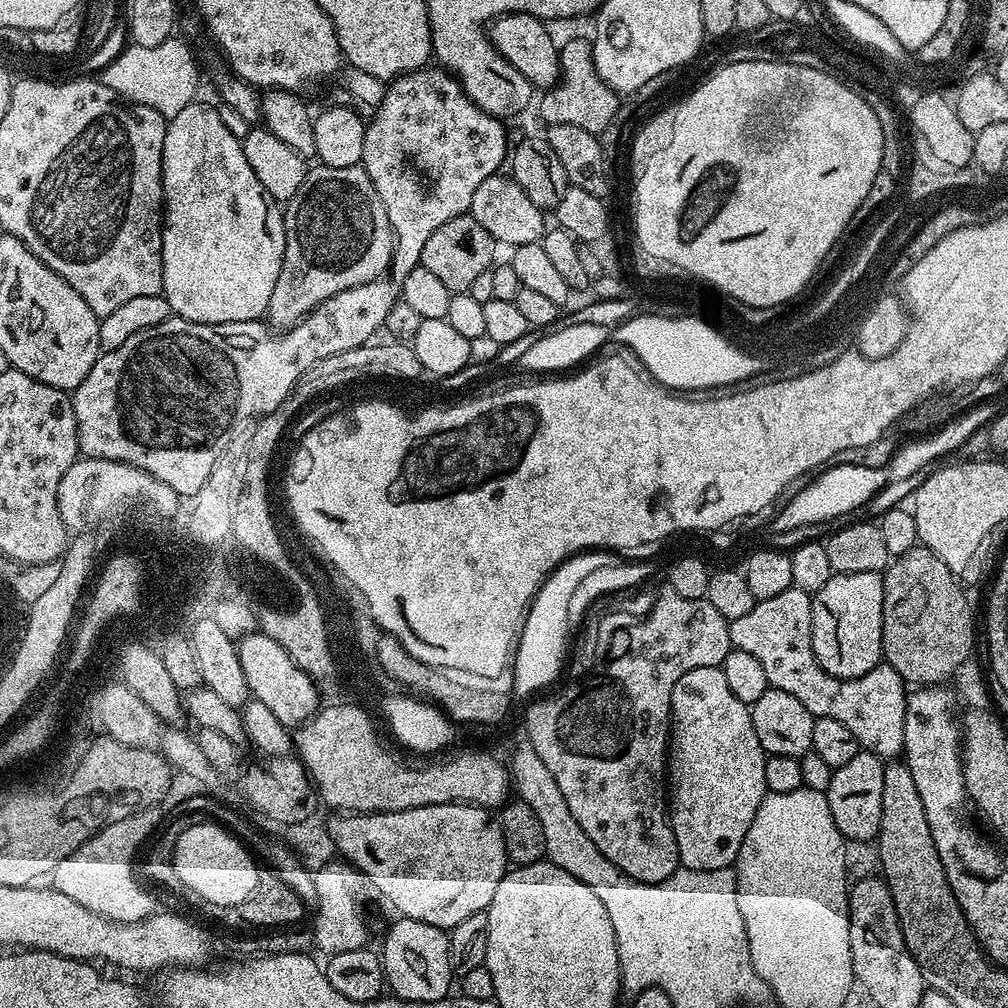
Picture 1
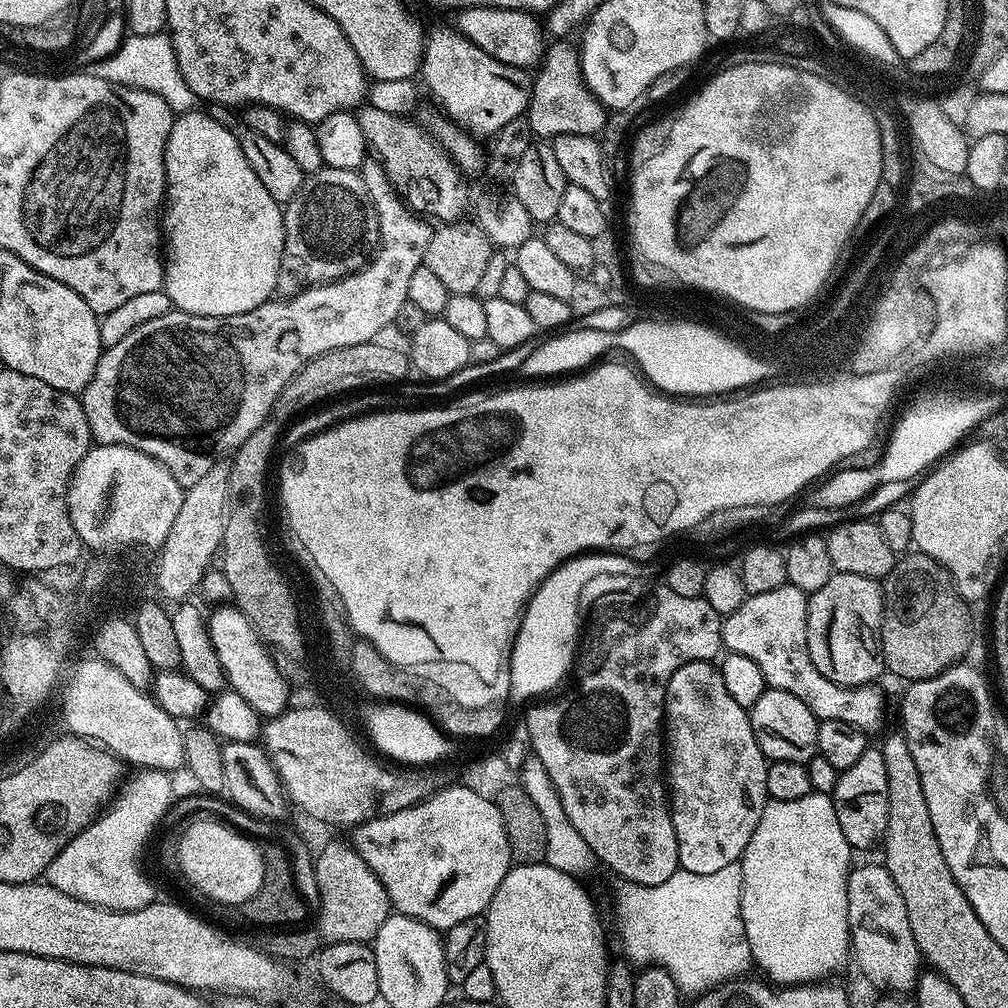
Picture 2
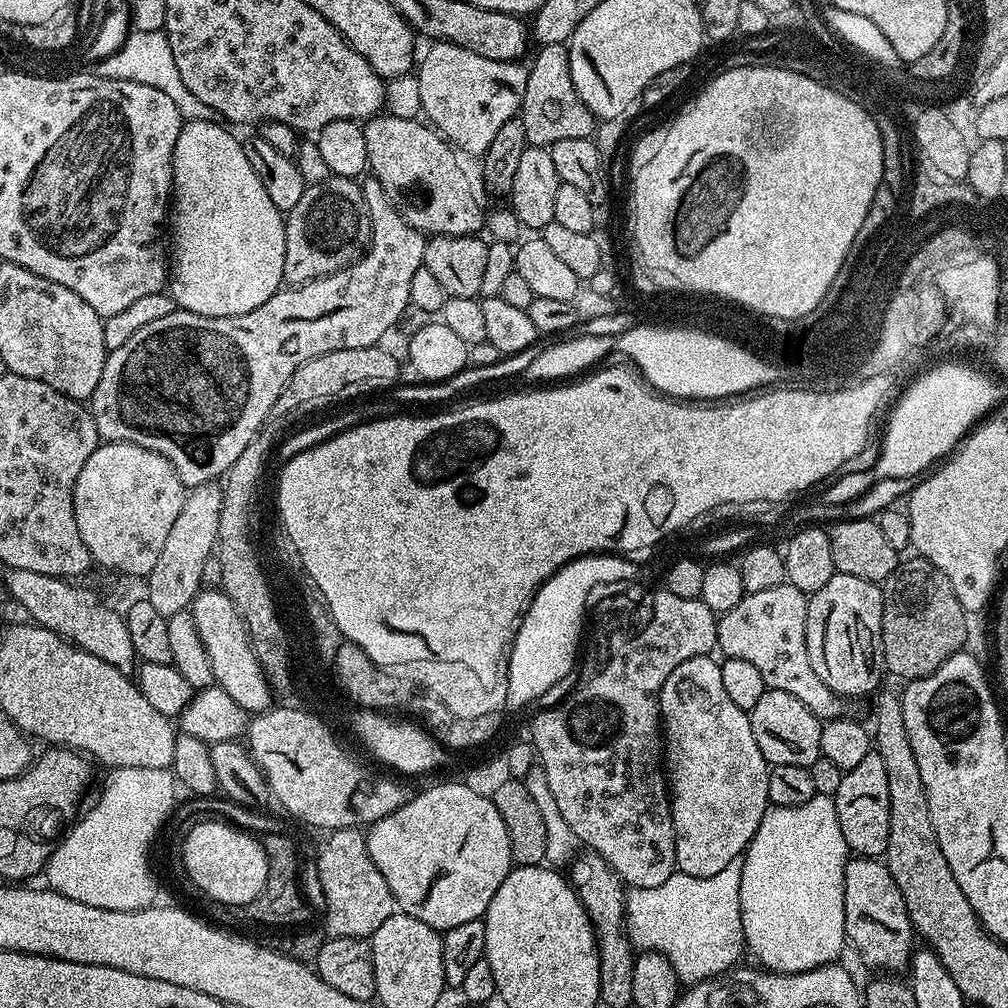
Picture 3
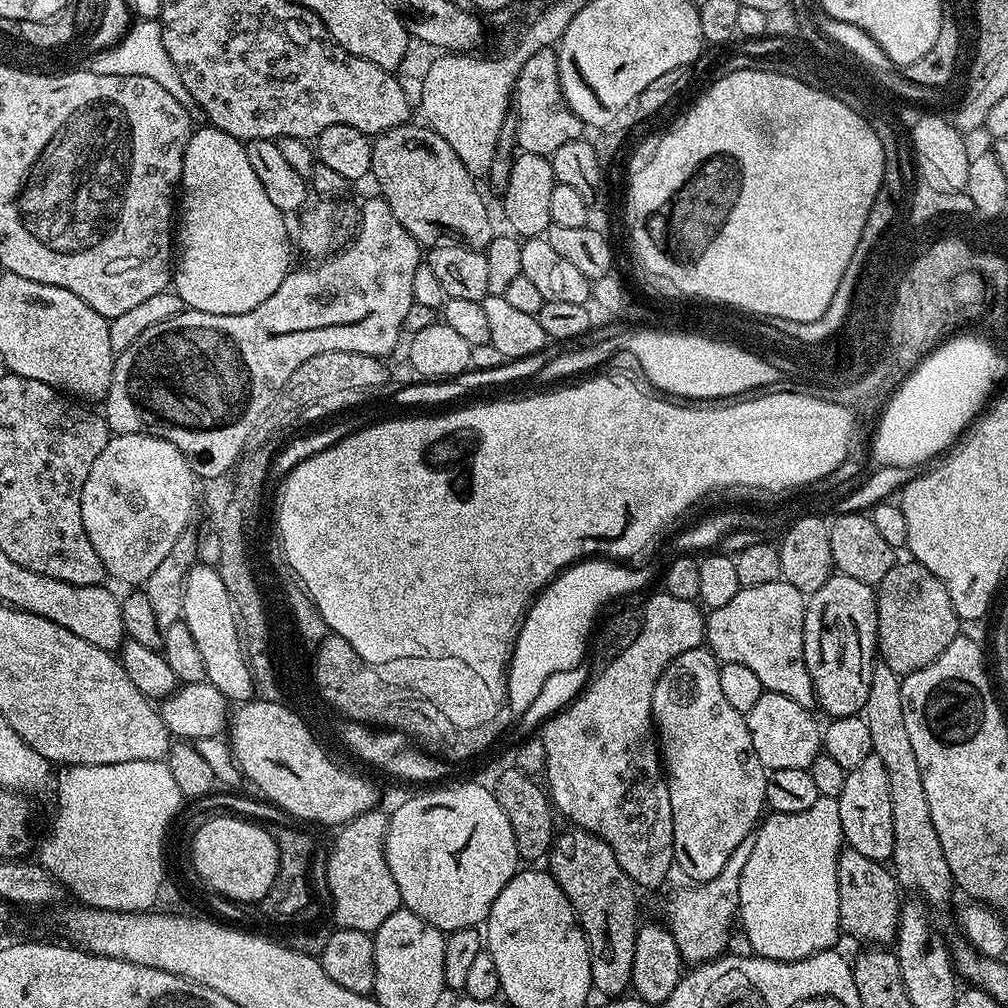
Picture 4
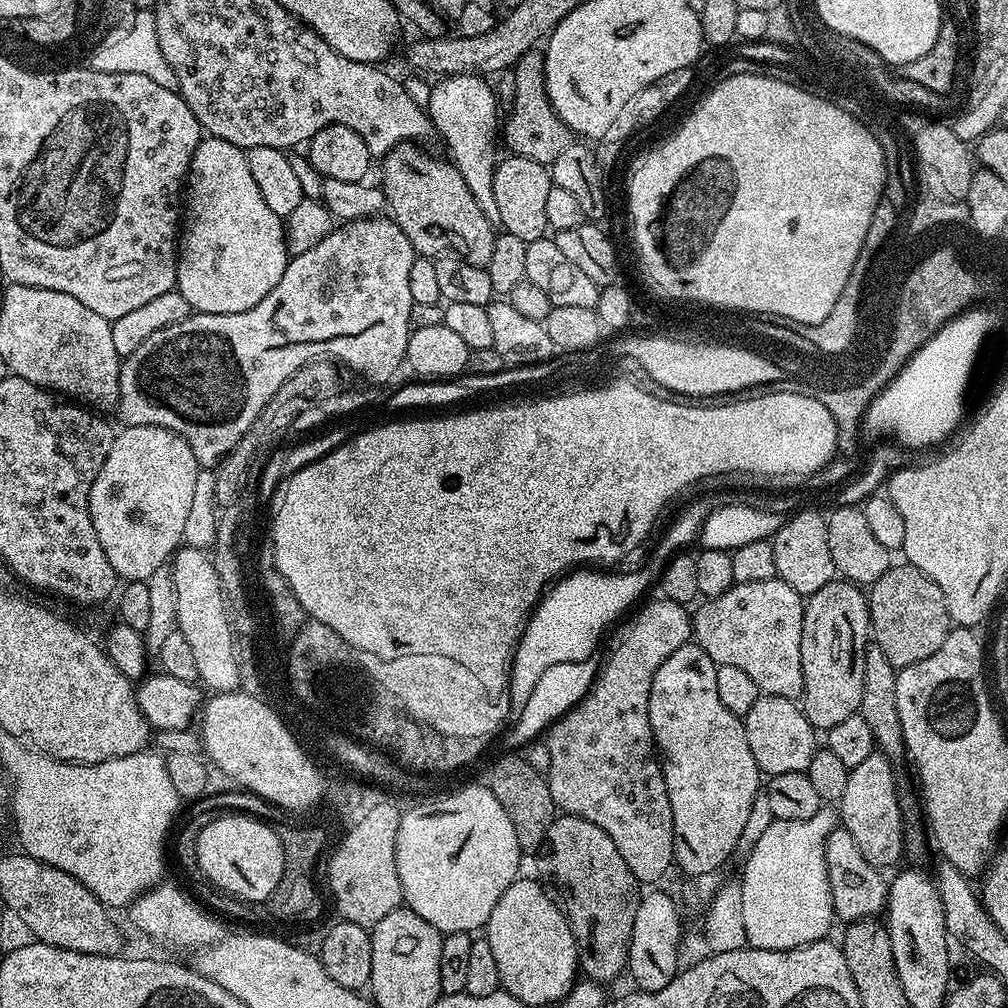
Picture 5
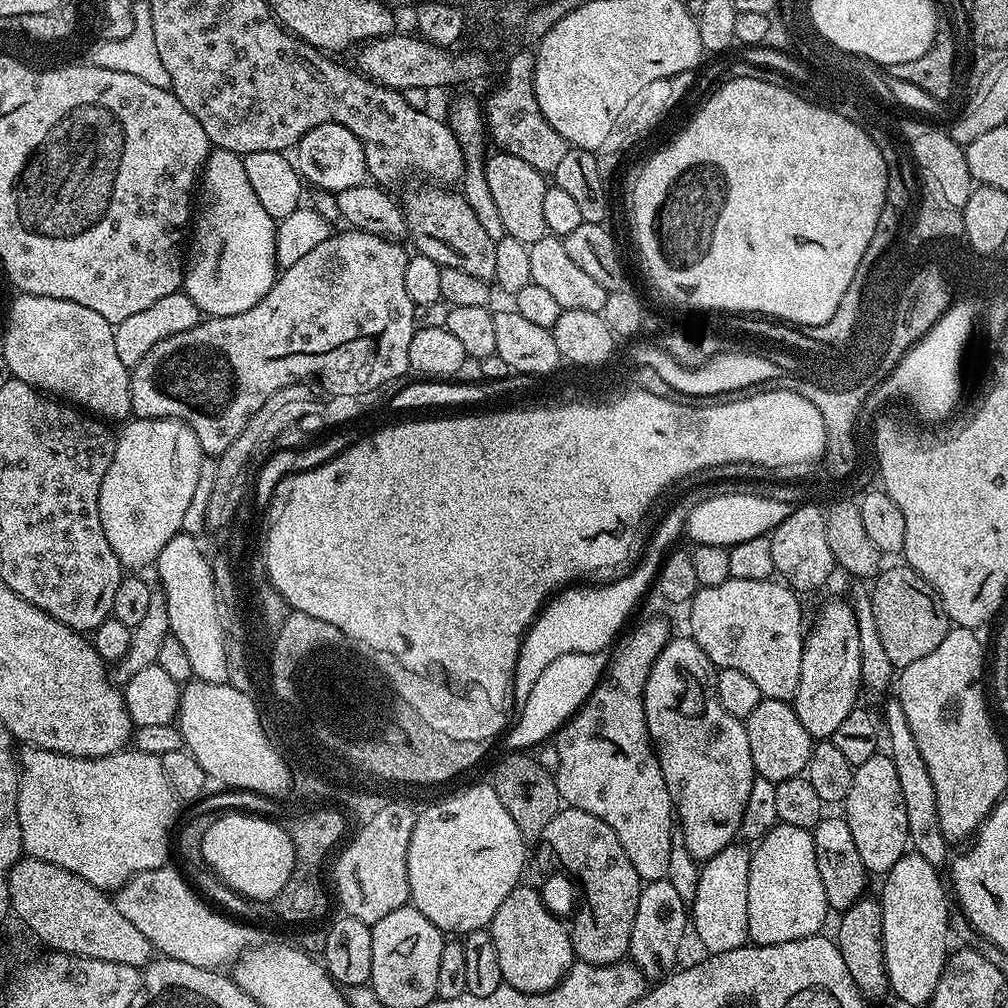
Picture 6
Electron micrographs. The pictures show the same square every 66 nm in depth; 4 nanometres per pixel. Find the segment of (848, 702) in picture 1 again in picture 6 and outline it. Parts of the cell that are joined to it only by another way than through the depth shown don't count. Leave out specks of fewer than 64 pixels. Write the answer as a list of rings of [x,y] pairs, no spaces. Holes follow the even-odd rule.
[[[738,578],[737,580],[728,579],[718,586],[706,586],[701,588],[692,595],[690,603],[687,605],[688,611],[688,628],[690,631],[690,639],[696,643],[698,647],[706,654],[706,658],[710,658],[710,662],[717,669],[729,668],[730,670],[738,670],[742,674],[749,676],[752,681],[757,684],[761,697],[769,700],[786,700],[791,701],[796,696],[798,690],[798,678],[802,674],[802,650],[804,649],[804,638],[806,635],[806,620],[804,624],[804,612],[800,609],[801,597],[797,595],[793,589],[779,579],[771,580],[747,580],[746,578]]]

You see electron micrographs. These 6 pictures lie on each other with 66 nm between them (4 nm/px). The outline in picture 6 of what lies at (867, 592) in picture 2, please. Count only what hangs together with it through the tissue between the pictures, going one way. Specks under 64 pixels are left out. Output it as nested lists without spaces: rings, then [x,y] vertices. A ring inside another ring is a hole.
[[[847,599],[844,600],[832,600],[820,613],[816,616],[816,621],[811,621],[810,627],[807,629],[804,638],[804,649],[802,650],[802,674],[798,678],[798,690],[796,696],[790,701],[793,710],[798,714],[798,722],[802,722],[802,726],[806,726],[806,734],[812,736],[813,741],[819,742],[832,737],[834,730],[838,730],[838,726],[845,720],[846,714],[850,714],[858,707],[858,701],[856,700],[862,696],[862,685],[860,682],[860,651],[858,650],[858,622],[854,618],[854,610],[851,603]]]

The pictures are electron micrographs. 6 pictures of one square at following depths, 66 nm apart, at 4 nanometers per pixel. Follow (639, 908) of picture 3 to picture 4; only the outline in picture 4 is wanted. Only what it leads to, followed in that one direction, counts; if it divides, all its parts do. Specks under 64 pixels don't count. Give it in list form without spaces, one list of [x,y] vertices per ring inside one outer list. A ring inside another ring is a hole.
[[[755,835],[742,838],[742,843],[735,848],[734,854],[730,854],[726,866],[722,866],[722,871],[717,876],[688,886],[692,888],[682,889],[665,906],[665,918],[663,917],[663,919],[666,921],[668,931],[672,933],[674,942],[680,951],[680,959],[684,961],[685,965],[707,964],[709,960],[717,959],[727,949],[730,932],[728,923],[731,920],[735,921],[738,916],[742,870],[750,859],[755,841]]]

